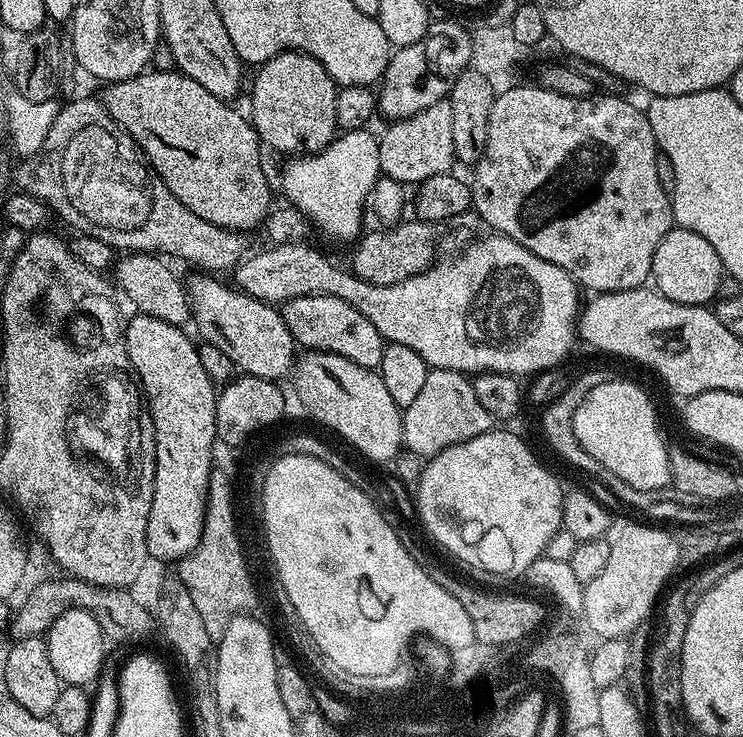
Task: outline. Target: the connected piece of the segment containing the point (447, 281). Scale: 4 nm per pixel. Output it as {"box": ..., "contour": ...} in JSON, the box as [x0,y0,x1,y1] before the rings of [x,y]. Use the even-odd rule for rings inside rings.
{"box":[234,234,582,378],"contour":[[[487,234],[481,240],[476,240],[473,244],[468,244],[461,250],[457,256],[452,256],[449,260],[443,258],[437,259],[432,267],[427,268],[424,272],[419,272],[417,276],[406,278],[402,282],[394,282],[393,284],[371,284],[362,278],[358,278],[347,267],[336,268],[336,264],[328,256],[323,256],[316,248],[311,248],[308,242],[295,240],[294,242],[286,242],[285,244],[272,244],[264,248],[261,252],[245,255],[244,259],[236,265],[234,269],[234,284],[239,291],[252,296],[256,300],[260,300],[263,304],[271,304],[273,306],[283,306],[287,300],[309,296],[310,294],[326,294],[334,298],[342,298],[342,302],[350,302],[350,306],[354,306],[354,310],[360,311],[366,318],[370,318],[370,322],[374,322],[374,326],[384,335],[385,341],[393,344],[401,344],[402,346],[410,346],[410,350],[417,351],[422,354],[422,358],[428,364],[429,369],[445,368],[446,370],[454,370],[465,374],[479,374],[481,372],[501,372],[507,376],[515,376],[517,378],[531,377],[533,374],[539,374],[546,371],[548,368],[555,368],[563,365],[568,355],[572,352],[572,343],[577,343],[578,340],[578,317],[582,307],[581,289],[578,287],[572,275],[566,270],[562,270],[558,266],[554,266],[554,262],[546,262],[546,258],[538,258],[538,254],[534,254],[530,250],[526,250],[526,246],[522,246],[518,242],[514,242],[509,236],[499,234]]]}

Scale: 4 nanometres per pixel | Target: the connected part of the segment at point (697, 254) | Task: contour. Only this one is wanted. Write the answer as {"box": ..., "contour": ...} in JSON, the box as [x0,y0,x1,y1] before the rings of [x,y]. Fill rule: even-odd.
{"box":[651,226,725,305],"contour":[[[673,226],[666,238],[658,242],[658,250],[654,250],[651,283],[656,291],[679,304],[711,305],[717,299],[719,282],[725,275],[718,250],[702,234],[694,234],[694,230]]]}

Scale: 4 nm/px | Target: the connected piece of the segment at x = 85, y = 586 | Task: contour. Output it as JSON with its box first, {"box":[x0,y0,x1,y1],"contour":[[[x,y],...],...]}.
{"box":[10,578,154,642],"contour":[[[60,578],[64,580],[44,580],[28,597],[24,600],[24,608],[16,608],[14,615],[10,621],[10,632],[16,640],[22,638],[30,638],[31,636],[44,636],[51,624],[62,614],[66,614],[66,610],[71,608],[81,608],[90,614],[94,614],[94,618],[98,618],[98,626],[102,626],[105,637],[116,639],[116,642],[124,642],[120,640],[132,640],[135,636],[144,636],[151,628],[154,628],[154,616],[151,611],[148,612],[131,596],[128,588],[99,588],[85,580],[77,580],[75,578]]]}

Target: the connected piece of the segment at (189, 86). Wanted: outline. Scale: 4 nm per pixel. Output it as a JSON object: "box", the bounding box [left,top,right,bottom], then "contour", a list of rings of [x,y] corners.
{"box":[102,70,273,234],"contour":[[[145,70],[129,80],[109,83],[102,97],[102,107],[118,121],[123,131],[129,132],[134,142],[146,154],[152,169],[172,191],[174,198],[198,218],[214,222],[231,232],[248,234],[251,228],[259,229],[273,207],[272,188],[260,161],[262,145],[252,121],[227,100],[220,100],[210,90],[198,86],[194,78],[179,70]]]}

